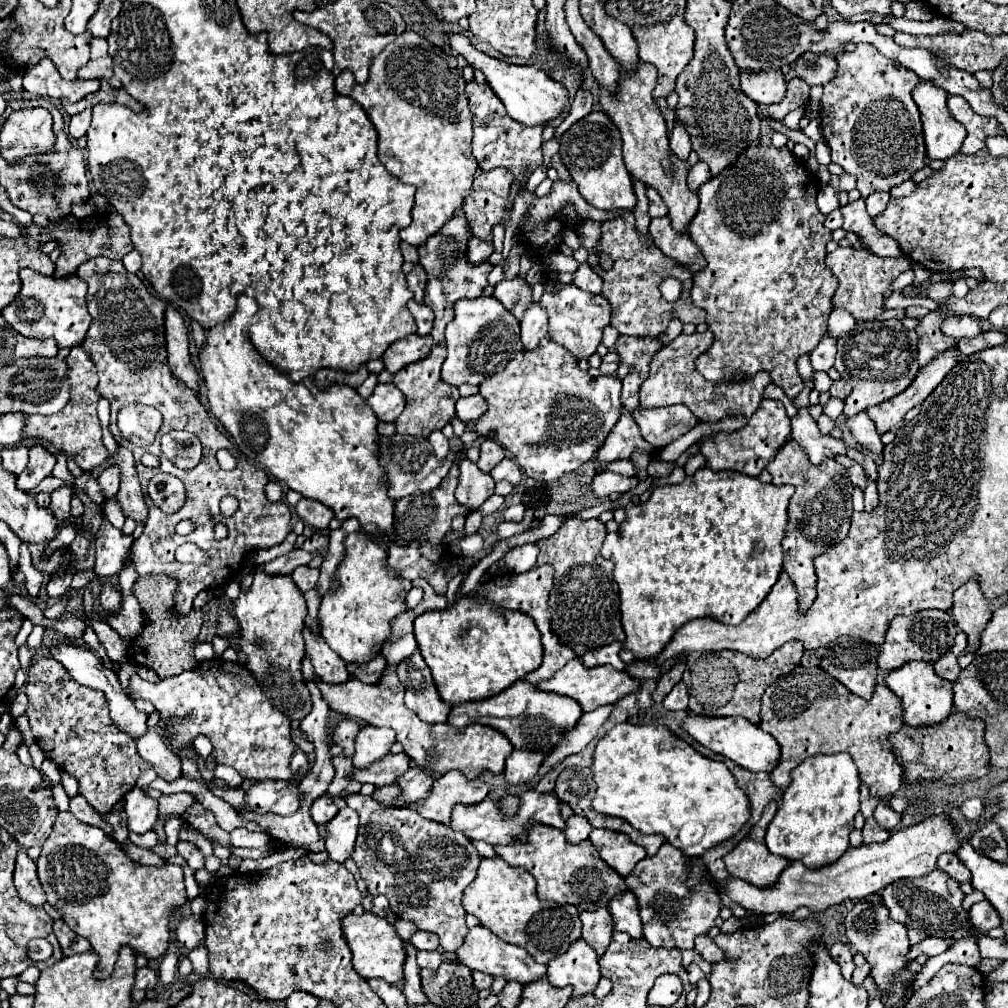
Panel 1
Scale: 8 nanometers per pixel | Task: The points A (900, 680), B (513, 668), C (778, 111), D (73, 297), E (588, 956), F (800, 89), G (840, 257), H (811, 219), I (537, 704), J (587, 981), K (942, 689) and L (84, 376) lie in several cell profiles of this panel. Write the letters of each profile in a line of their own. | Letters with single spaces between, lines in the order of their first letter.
A K
B
C F
D
E J
G
H
I
L

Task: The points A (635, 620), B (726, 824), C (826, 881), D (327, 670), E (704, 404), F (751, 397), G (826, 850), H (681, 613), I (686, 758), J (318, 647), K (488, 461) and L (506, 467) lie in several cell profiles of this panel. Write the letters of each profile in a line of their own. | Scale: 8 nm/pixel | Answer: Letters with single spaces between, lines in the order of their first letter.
A H
B I
C
D J
E F
G
K
L

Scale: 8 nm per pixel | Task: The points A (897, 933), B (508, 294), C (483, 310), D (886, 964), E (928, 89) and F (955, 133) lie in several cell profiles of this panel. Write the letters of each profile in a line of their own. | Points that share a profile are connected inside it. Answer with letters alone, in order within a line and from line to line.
A D
B
C
E F

